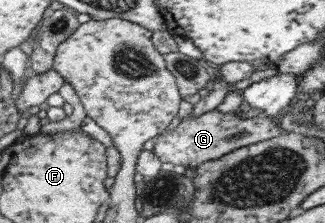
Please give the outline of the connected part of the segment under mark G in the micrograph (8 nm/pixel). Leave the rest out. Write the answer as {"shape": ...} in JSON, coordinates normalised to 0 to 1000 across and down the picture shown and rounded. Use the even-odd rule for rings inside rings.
{"shape":[[[665,489],[625,507],[625,516],[612,525],[588,525],[588,507],[582,507],[582,516],[572,516],[551,543],[538,574],[508,583],[523,583],[523,592],[511,596],[508,587],[495,587],[495,596],[480,610],[480,637],[465,668],[468,686],[492,717],[495,735],[523,731],[532,744],[557,740],[569,758],[609,753],[618,731],[674,713],[674,704],[708,686],[708,677],[732,659],[757,659],[778,641],[852,614],[852,605],[877,596],[865,570],[852,570],[852,561],[840,552],[837,529],[772,516],[772,529],[745,534],[738,516],[723,502],[680,507]]]}

